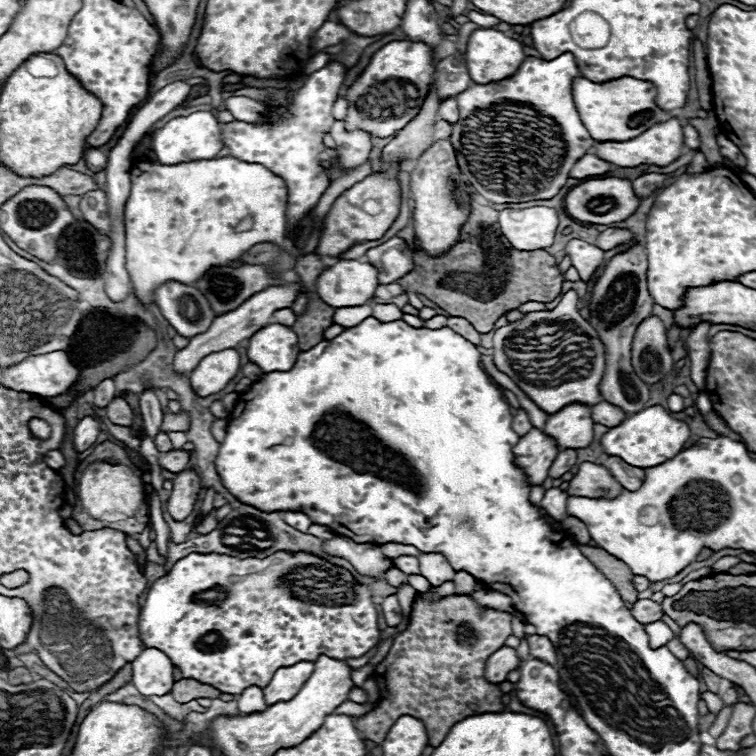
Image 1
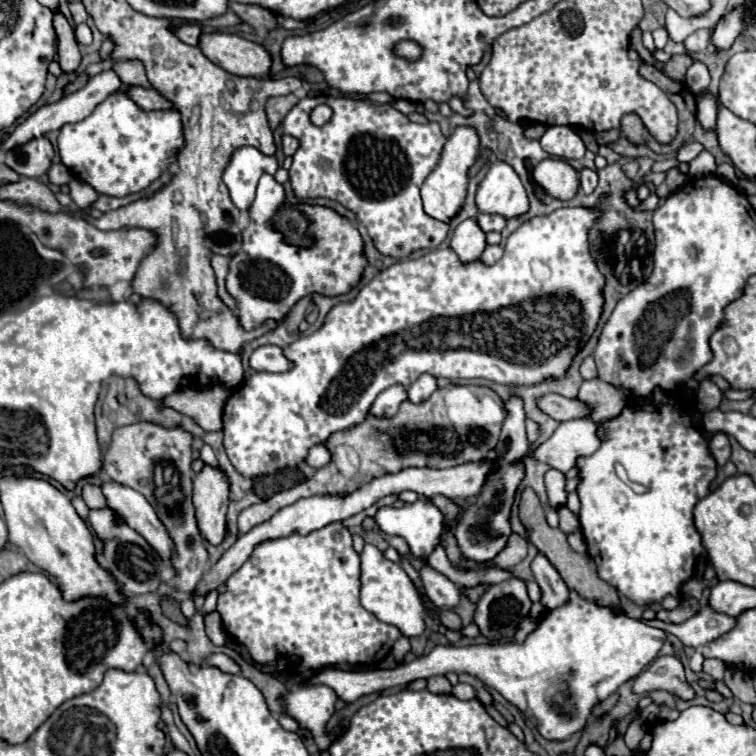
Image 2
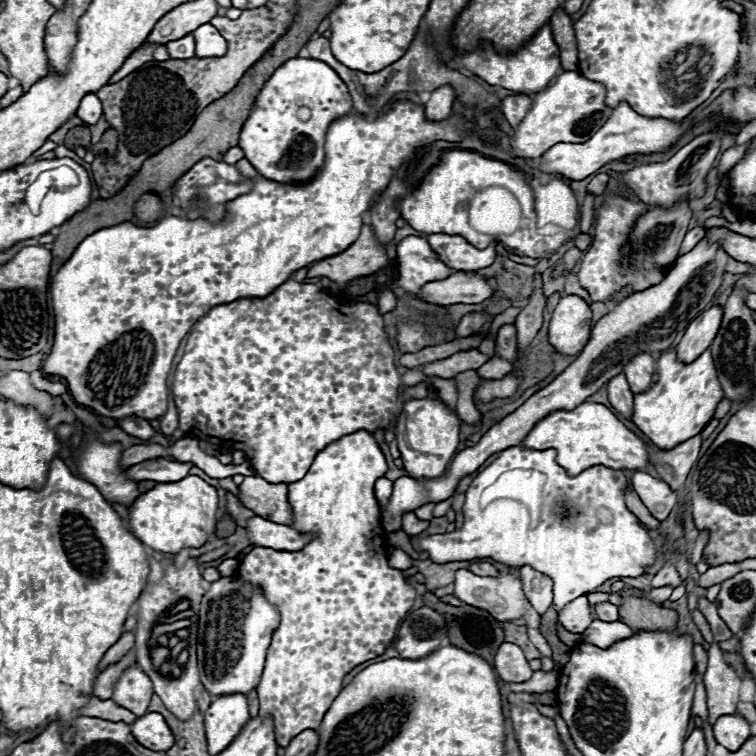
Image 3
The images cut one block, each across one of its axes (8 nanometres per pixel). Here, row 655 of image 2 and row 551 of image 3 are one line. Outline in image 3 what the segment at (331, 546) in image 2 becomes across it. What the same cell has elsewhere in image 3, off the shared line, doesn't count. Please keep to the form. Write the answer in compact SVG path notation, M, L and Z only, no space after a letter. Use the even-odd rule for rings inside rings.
M358 430L358 432L354 432L354 434L346 434L346 436L342 436L342 438L334 440L334 442L330 442L326 448L322 448L322 450L316 454L314 464L310 466L308 474L306 474L302 480L288 484L288 504L290 504L290 508L292 508L292 528L294 528L294 530L300 530L302 534L308 534L308 532L310 532L310 534L314 534L314 538L312 538L302 550L298 550L298 552L286 552L286 550L278 550L278 552L276 552L276 550L270 550L270 548L256 546L256 548L252 548L252 550L242 558L242 562L240 562L238 570L236 570L238 580L242 580L242 582L246 582L246 584L250 584L250 586L254 586L254 588L256 588L256 586L262 588L262 594L266 596L266 600L268 600L272 606L276 606L276 608L278 608L278 614L280 614L280 624L278 624L278 628L276 628L274 634L272 634L272 642L270 642L270 648L268 648L268 652L266 652L264 674L262 674L262 680L260 680L256 692L258 692L258 698L260 698L260 716L262 716L262 718L270 716L270 718L272 718L272 722L274 722L276 744L282 746L282 748L286 748L286 746L290 744L290 740L292 740L294 736L298 736L300 732L304 732L304 730L316 730L316 728L320 726L320 722L322 722L322 718L324 718L328 706L334 702L336 694L342 690L344 676L346 676L354 666L362 664L362 662L366 662L366 660L372 660L372 658L376 658L376 656L380 656L380 654L384 654L384 650L386 650L386 648L392 644L392 640L394 640L398 622L408 614L408 610L410 610L412 604L414 604L416 588L408 582L408 578L406 578L400 570L396 570L396 568L392 568L392 566L388 564L388 540L386 540L386 532L384 532L382 522L380 522L380 504L376 502L374 490L372 490L376 478L382 478L382 476L386 474L386 470L388 470L386 458L384 458L382 450L378 448L378 444L376 444L376 440L372 438L370 432Z

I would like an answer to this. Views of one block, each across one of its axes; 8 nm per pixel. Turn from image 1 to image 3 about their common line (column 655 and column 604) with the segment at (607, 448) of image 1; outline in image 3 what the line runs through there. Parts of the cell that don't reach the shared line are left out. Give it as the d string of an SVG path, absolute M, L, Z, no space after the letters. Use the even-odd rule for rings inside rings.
M584 402L572 410L556 410L542 418L522 440L522 444L534 450L554 448L558 452L556 456L558 464L570 476L576 476L580 474L580 470L598 464L608 466L612 470L640 470L640 472L648 470L650 466L646 444L602 404Z

